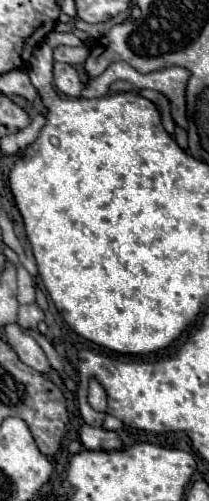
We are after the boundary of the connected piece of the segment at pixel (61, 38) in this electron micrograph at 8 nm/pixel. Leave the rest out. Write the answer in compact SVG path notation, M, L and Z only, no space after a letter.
M50 33L46 37L46 43L50 47L58 47L58 45L84 45L84 41L80 41L76 35L66 35L66 33Z

